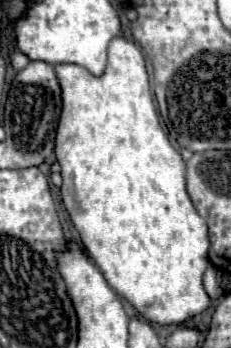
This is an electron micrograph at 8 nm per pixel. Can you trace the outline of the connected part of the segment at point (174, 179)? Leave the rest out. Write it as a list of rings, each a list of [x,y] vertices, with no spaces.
[[[125,35],[115,37],[109,45],[109,63],[107,69],[101,77],[93,77],[87,69],[79,67],[79,65],[57,65],[57,77],[61,81],[61,89],[63,89],[63,109],[61,109],[61,117],[59,117],[59,125],[57,125],[57,139],[55,139],[55,155],[60,165],[60,173],[62,176],[61,195],[71,221],[75,223],[79,235],[81,235],[81,243],[85,245],[87,253],[91,255],[91,259],[97,263],[97,267],[101,269],[101,273],[105,275],[107,283],[111,285],[111,289],[125,297],[135,309],[137,313],[157,325],[183,325],[185,321],[193,319],[195,315],[207,311],[211,307],[211,299],[203,289],[203,273],[209,267],[209,259],[207,259],[207,251],[209,251],[209,235],[207,235],[207,221],[195,211],[191,197],[187,195],[185,189],[185,161],[181,159],[181,153],[171,145],[171,141],[167,139],[165,131],[161,129],[159,123],[159,115],[155,111],[153,105],[153,95],[149,89],[149,77],[147,77],[147,69],[145,69],[145,59],[141,49],[129,41]]]

